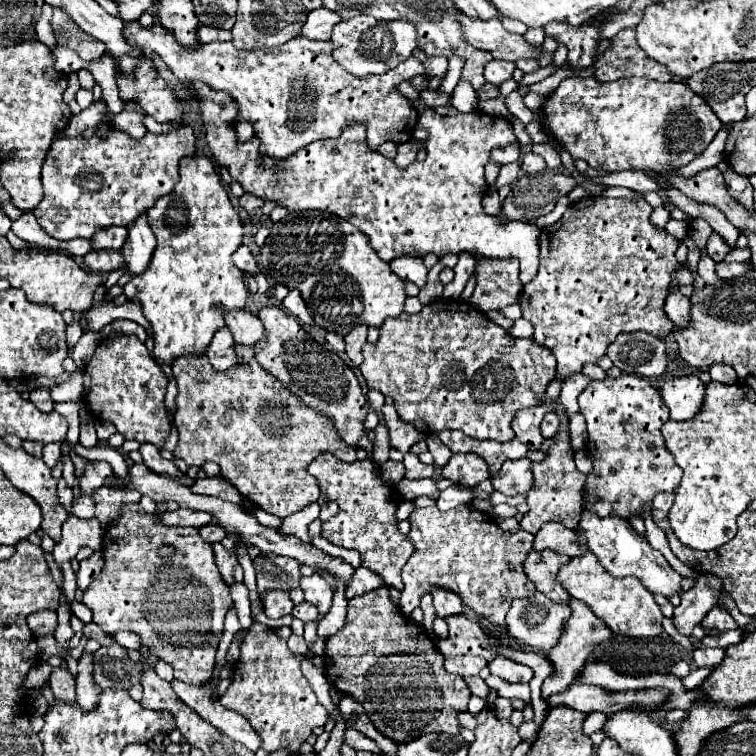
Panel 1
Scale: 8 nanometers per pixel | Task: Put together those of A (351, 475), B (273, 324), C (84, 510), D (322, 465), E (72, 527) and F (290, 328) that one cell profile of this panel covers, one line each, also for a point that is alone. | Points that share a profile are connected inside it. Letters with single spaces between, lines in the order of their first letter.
A D
B F
C
E

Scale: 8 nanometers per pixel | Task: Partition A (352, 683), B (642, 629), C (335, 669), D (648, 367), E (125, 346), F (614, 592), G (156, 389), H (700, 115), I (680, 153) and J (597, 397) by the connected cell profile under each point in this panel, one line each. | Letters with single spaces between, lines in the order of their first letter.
A C
B F
D
E G
H I
J

